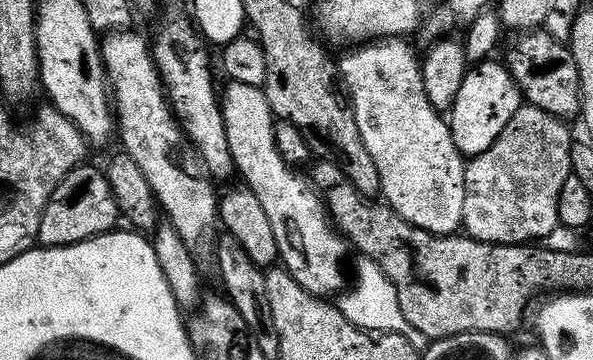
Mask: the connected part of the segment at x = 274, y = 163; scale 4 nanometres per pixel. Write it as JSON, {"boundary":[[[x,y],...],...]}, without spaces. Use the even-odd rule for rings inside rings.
{"boundary":[[[229,82],[228,88],[219,96],[222,121],[226,125],[226,145],[230,149],[232,166],[237,176],[241,175],[243,186],[248,187],[258,197],[266,217],[270,220],[270,230],[274,233],[274,241],[278,245],[280,254],[279,262],[284,270],[298,281],[302,289],[306,289],[311,295],[321,297],[336,297],[345,290],[344,283],[344,258],[350,252],[350,244],[336,229],[332,216],[320,197],[319,191],[312,186],[307,178],[299,175],[299,170],[293,169],[284,162],[284,158],[278,153],[278,145],[274,141],[274,116],[270,105],[264,96],[263,87],[254,85],[242,85]]]}

